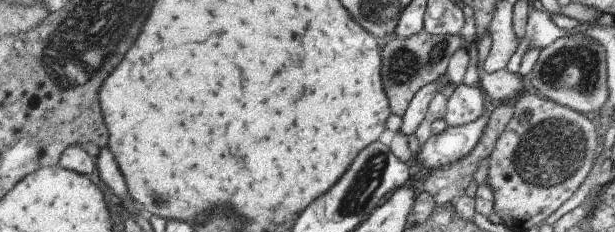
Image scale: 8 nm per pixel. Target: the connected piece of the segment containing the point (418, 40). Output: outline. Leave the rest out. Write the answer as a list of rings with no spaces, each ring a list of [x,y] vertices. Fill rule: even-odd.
[[[424,30],[408,38],[395,34],[392,38],[385,40],[382,49],[382,78],[390,97],[392,114],[403,117],[416,94],[424,86],[432,84],[448,72],[450,58],[458,49],[465,50],[460,33],[454,36],[452,34],[432,36]]]

